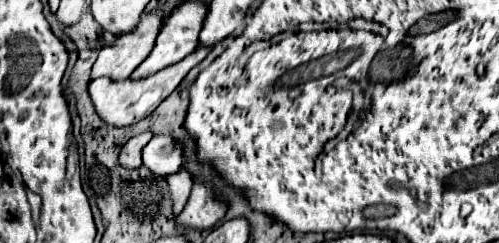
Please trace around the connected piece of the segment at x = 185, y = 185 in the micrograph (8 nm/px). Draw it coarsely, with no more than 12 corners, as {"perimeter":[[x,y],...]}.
{"perimeter":[[186,168],[168,176],[176,214],[186,206],[194,176]]}

